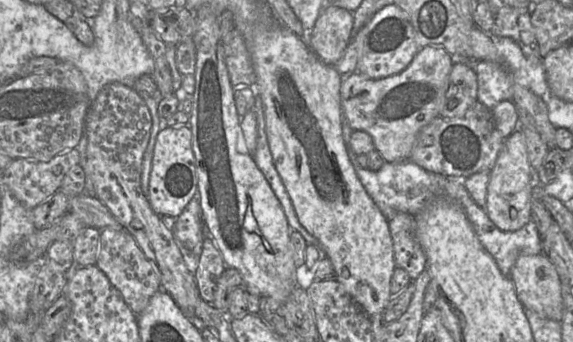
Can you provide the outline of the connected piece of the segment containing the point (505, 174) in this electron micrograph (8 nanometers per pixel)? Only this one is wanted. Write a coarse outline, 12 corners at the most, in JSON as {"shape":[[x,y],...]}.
{"shape":[[524,135],[505,139],[485,210],[513,232],[531,220],[537,172]]}

